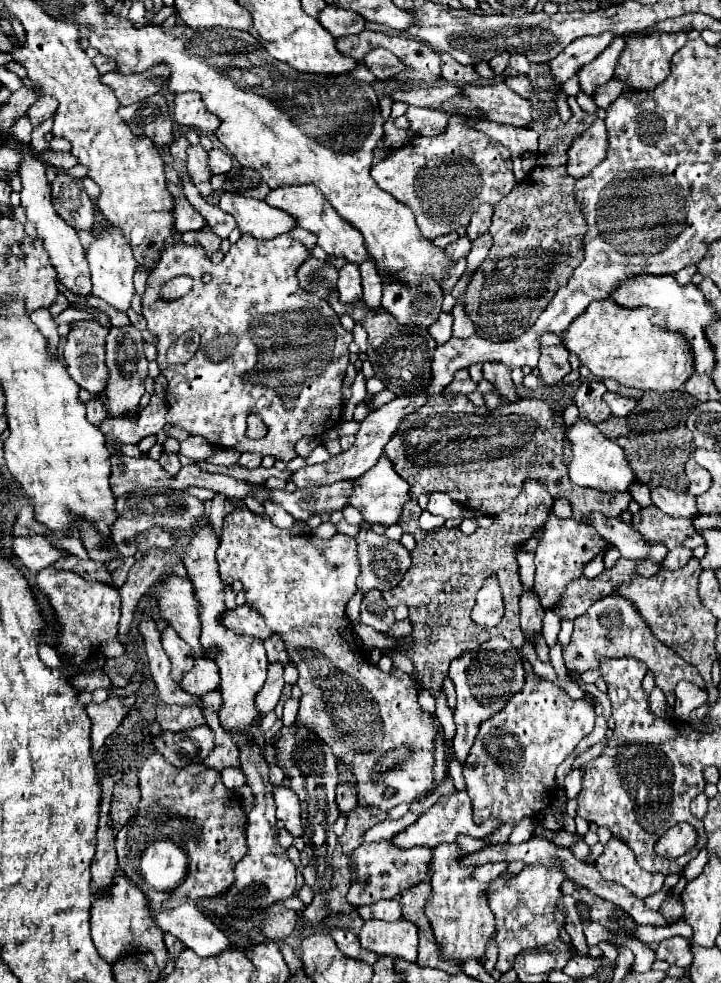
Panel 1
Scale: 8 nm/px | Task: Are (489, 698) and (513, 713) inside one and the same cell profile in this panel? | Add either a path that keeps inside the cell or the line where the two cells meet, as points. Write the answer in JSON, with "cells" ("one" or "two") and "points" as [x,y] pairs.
{"cells":"two","points":[[463,764],[467,760],[471,747],[477,738],[482,722],[500,713],[511,700],[511,697],[523,688],[526,673]]}

